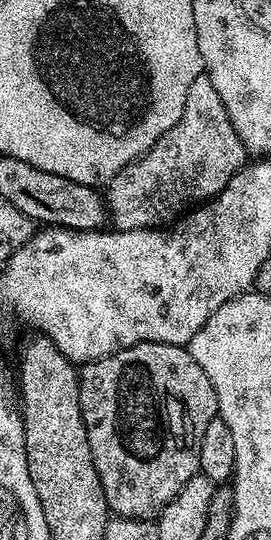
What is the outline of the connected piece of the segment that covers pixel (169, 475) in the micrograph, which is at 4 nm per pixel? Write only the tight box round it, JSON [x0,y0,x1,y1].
[79,341,218,521]

